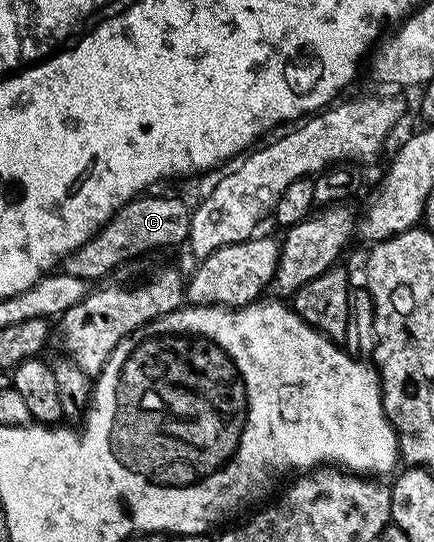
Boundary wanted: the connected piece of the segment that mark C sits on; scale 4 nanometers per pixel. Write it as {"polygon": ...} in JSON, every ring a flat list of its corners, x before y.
{"polygon":[[142,194,136,200,128,200,86,244,65,257,63,270,67,274,75,274,75,278,96,282,108,272,115,271,120,264,125,264,152,248,184,245,189,238,193,217,190,205,185,205,177,196,153,195]]}

